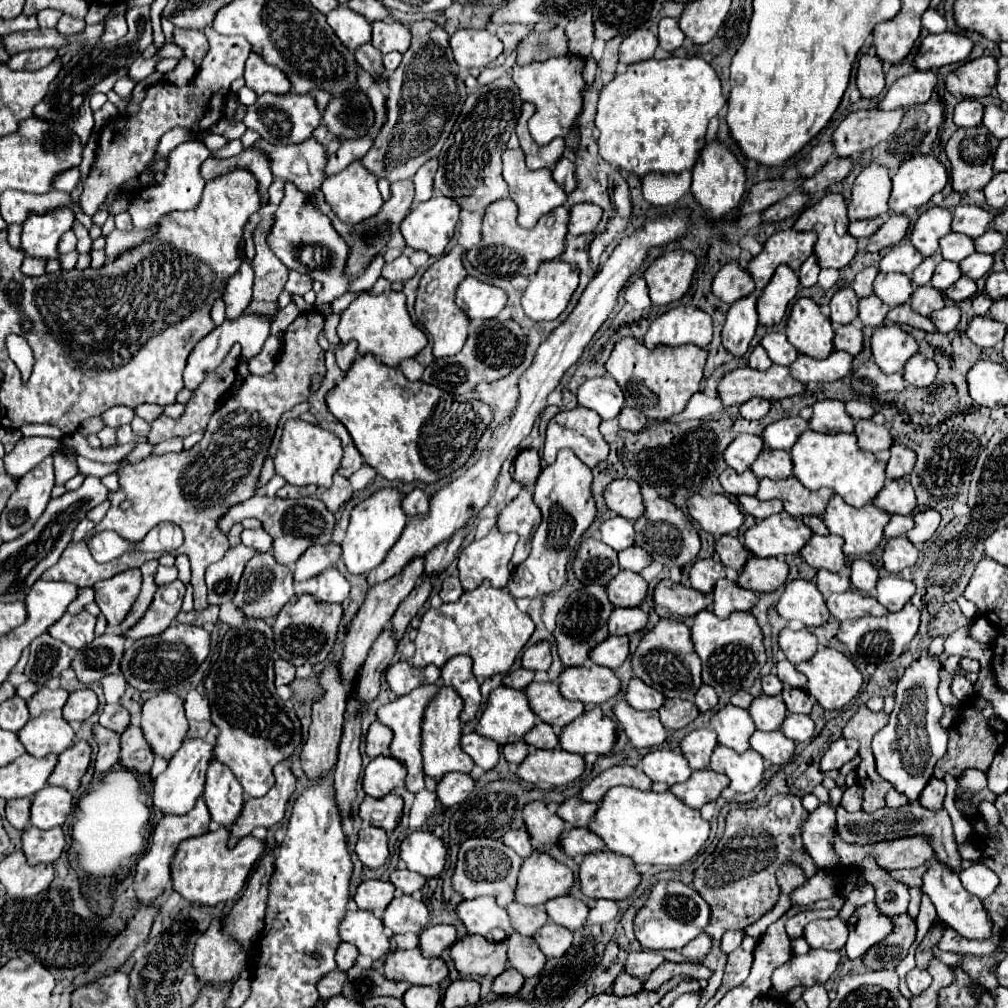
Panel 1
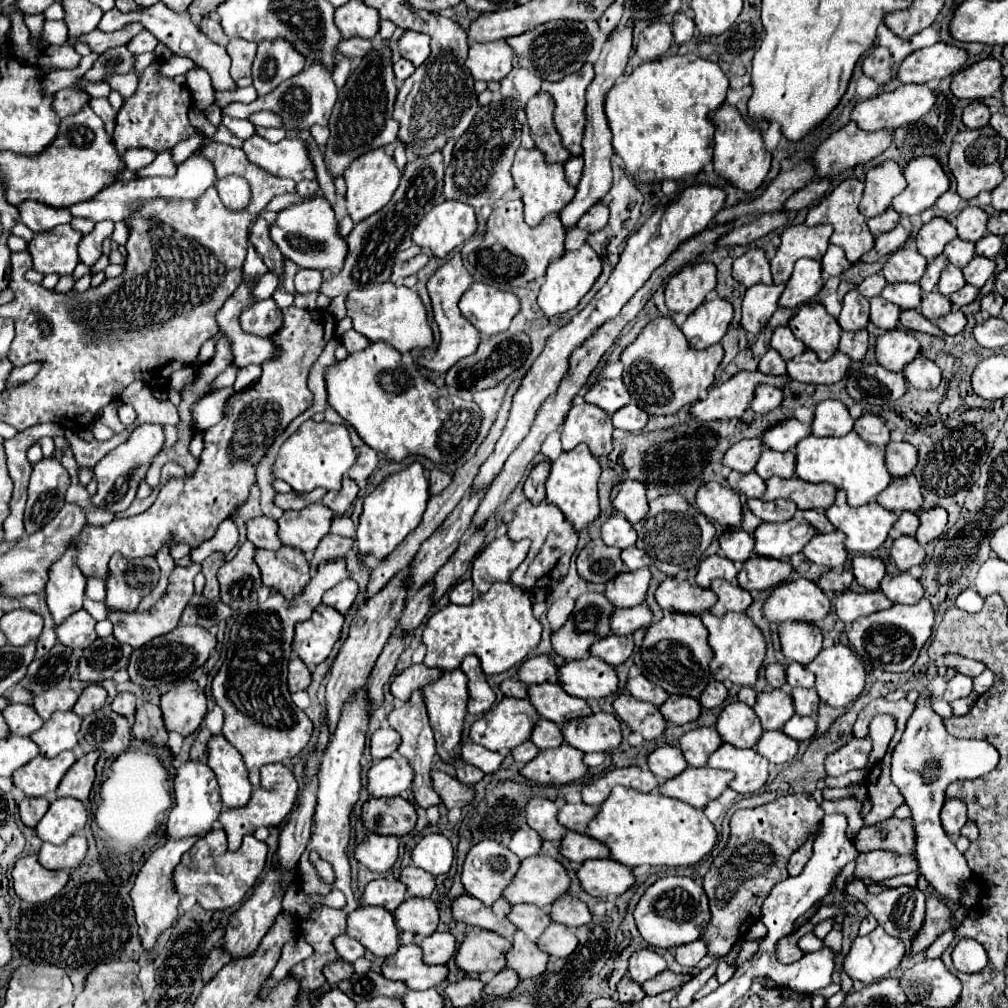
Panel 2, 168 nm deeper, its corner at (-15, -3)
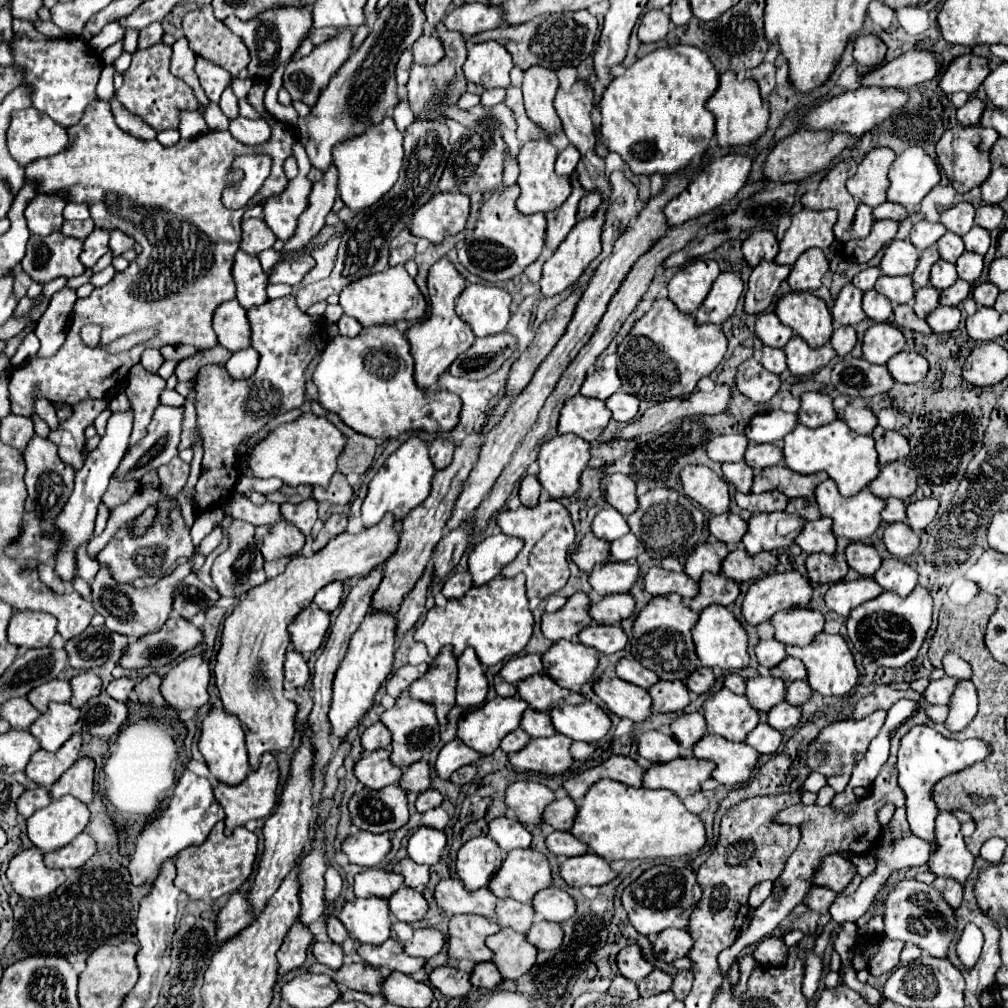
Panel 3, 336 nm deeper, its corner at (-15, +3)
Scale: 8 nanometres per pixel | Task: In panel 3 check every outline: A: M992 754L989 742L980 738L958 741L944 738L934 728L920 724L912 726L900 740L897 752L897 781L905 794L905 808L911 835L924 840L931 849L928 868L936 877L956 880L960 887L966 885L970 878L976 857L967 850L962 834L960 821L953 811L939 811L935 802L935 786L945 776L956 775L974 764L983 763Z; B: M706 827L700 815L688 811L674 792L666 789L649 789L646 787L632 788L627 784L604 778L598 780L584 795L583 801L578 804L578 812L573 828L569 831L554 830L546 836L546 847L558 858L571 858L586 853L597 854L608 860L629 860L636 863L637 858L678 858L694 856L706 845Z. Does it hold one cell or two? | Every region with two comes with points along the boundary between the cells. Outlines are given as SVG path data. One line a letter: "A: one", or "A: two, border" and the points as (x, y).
A: two, border (939, 811), (934, 822), (936, 848), (931, 853)
B: two, border (568, 831), (582, 840), (587, 845), (589, 852)

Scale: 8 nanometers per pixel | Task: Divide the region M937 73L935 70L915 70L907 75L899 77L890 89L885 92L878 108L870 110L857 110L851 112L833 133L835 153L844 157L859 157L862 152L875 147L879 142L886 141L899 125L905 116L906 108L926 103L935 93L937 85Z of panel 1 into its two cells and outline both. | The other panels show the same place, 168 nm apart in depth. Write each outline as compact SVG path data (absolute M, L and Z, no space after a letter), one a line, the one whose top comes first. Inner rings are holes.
M915 70L899 77L885 92L878 108L891 111L926 103L935 93L937 78L935 70Z
M879 108L851 112L833 133L835 153L844 157L859 157L862 152L886 141L905 116L906 108L884 111Z

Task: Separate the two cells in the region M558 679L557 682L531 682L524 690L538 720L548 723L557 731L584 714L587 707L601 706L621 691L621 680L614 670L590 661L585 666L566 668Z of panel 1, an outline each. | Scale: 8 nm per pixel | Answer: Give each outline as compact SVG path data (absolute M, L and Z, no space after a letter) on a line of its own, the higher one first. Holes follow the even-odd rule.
M590 661L585 666L566 668L558 679L561 695L586 707L601 706L621 691L621 680L614 670Z
M531 682L524 691L538 720L548 723L557 731L584 714L587 708L580 701L565 699L558 682Z

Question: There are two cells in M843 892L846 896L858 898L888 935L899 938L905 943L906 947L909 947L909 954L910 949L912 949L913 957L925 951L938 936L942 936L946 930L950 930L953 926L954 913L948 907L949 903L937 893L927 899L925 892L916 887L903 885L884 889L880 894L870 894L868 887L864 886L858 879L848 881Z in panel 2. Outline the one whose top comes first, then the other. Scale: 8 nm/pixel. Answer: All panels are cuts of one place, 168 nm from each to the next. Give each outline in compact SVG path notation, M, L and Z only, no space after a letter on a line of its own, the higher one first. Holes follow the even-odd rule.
M851 879L848 881L843 892L846 896L853 896L858 898L864 906L866 906L868 913L876 919L879 926L882 926L884 931L893 938L899 938L906 947L912 943L912 939L919 934L921 927L925 922L926 911L926 896L925 892L920 891L916 887L900 886L891 889L884 889L880 894L870 894L868 887L864 886L858 879Z
M937 893L926 900L924 925L909 946L909 954L912 949L913 957L925 951L938 936L942 936L946 930L952 928L954 913L948 906L949 903Z

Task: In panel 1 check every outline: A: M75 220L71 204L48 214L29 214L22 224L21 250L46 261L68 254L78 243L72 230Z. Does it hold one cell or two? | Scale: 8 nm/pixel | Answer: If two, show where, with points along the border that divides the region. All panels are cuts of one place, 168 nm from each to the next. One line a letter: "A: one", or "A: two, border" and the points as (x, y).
A: two, border (71, 230), (67, 230), (58, 239), (57, 253), (59, 255)

